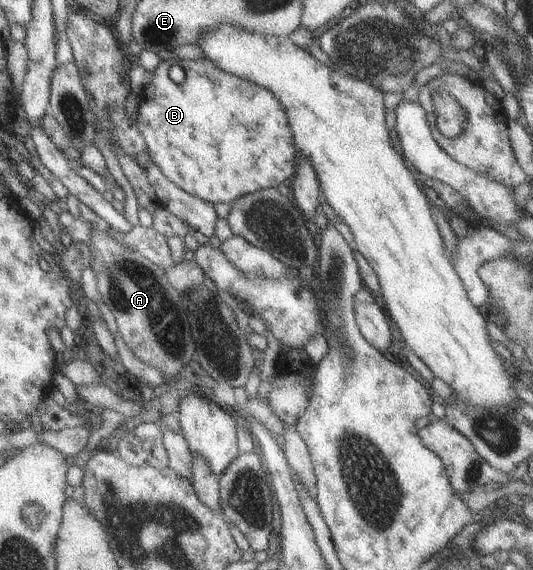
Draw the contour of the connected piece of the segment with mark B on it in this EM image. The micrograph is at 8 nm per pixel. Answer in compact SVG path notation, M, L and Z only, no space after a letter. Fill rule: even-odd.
M178 57L160 60L151 73L150 82L139 96L135 121L150 160L172 184L200 200L231 205L242 195L263 188L276 188L279 182L293 176L295 148L292 146L284 108L271 92L246 80L234 78L230 73L226 74L206 58L195 61ZM173 64L178 64L184 72L184 80L179 84L170 81L167 75L168 68Z

